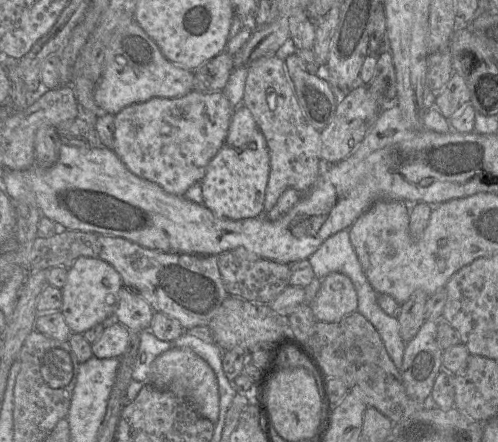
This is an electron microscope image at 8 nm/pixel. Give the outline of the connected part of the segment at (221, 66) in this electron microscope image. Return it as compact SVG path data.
M221 52L193 71L193 90L202 93L222 91L233 68L233 55Z

